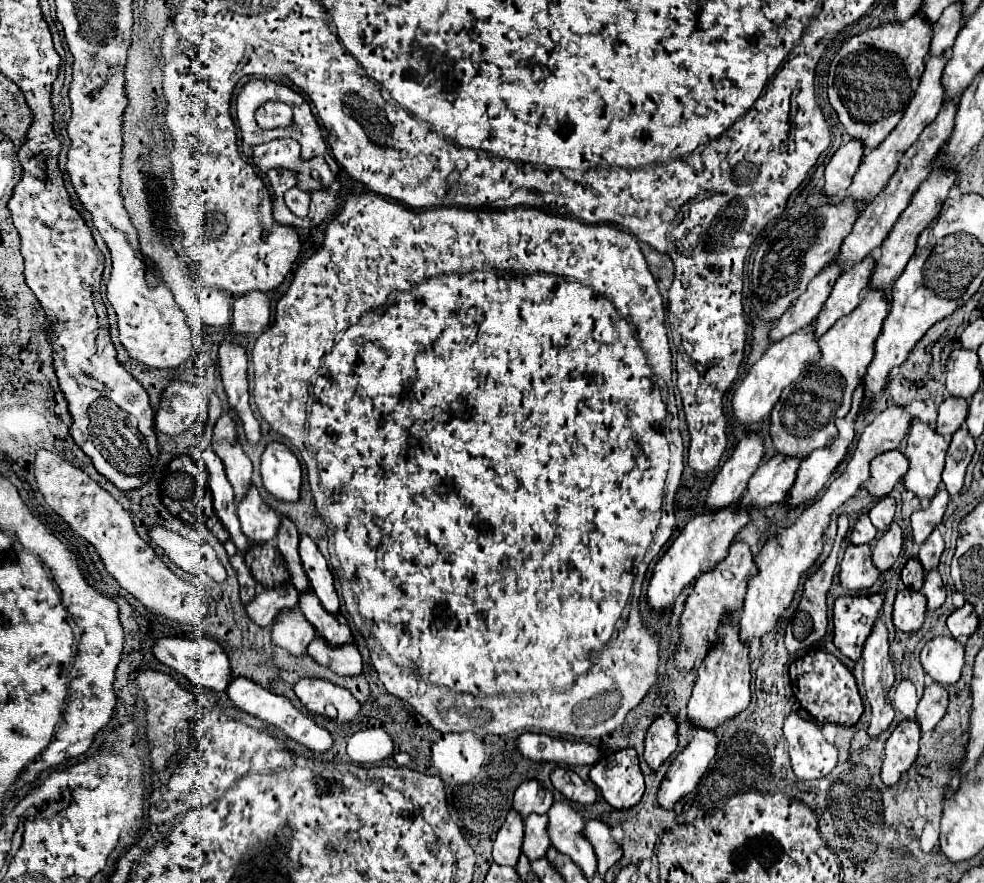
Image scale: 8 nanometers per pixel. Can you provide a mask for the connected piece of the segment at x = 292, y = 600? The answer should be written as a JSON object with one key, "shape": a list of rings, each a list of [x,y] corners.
{"shape":[[[283,583],[279,587],[271,589],[261,589],[247,605],[245,611],[247,615],[261,627],[269,627],[277,611],[283,607],[295,607],[299,603],[299,591],[295,591],[293,583]]]}

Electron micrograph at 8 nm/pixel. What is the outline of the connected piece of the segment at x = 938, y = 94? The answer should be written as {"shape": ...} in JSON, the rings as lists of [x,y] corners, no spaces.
{"shape":[[[927,57],[925,61],[925,71],[923,71],[923,79],[915,91],[915,97],[911,99],[903,119],[899,121],[899,127],[895,127],[895,131],[891,131],[891,135],[887,135],[887,139],[875,147],[875,151],[865,151],[865,157],[863,157],[863,163],[857,171],[857,175],[853,177],[853,183],[851,187],[847,189],[847,195],[855,197],[855,199],[863,199],[861,205],[867,207],[867,203],[871,199],[875,199],[879,195],[879,191],[883,191],[883,187],[887,185],[887,181],[891,179],[891,175],[895,173],[897,169],[897,163],[899,159],[903,157],[903,153],[917,141],[917,135],[937,117],[941,105],[943,105],[943,85],[941,85],[941,73],[943,73],[943,67],[947,63],[947,57]]]}

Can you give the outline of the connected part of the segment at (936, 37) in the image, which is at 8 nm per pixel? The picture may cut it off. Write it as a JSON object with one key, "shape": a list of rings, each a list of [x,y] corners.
{"shape":[[[953,3],[943,11],[939,21],[933,25],[933,39],[931,39],[931,51],[929,55],[941,55],[945,49],[953,47],[953,41],[963,27],[963,5]]]}

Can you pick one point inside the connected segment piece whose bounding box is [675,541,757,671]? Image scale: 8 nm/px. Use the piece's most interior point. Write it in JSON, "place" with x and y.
{"place":[722,589]}

